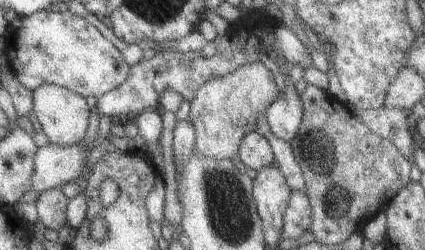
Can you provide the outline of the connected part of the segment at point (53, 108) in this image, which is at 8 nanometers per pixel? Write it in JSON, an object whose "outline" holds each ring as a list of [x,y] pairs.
{"outline":[[[46,84],[34,92],[34,114],[50,143],[59,147],[73,147],[83,142],[91,125],[91,110],[89,101],[83,95],[59,85]]]}

